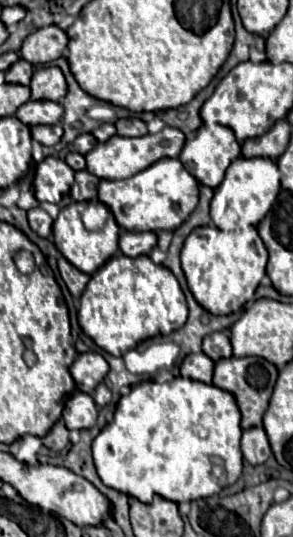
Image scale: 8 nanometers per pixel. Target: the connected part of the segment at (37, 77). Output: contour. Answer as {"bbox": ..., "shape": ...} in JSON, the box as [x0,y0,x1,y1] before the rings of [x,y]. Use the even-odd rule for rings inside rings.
{"bbox":[30,66,66,102],"shape":[[[58,66],[36,70],[30,82],[32,100],[54,100],[60,102],[66,96],[66,78]]]}

